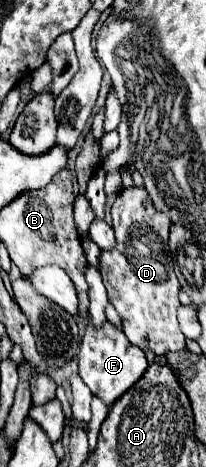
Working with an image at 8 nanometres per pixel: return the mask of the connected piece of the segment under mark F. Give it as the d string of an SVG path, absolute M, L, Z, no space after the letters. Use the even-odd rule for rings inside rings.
M111 322L103 324L101 328L93 328L93 324L87 326L87 332L79 346L79 376L89 386L89 390L107 406L113 406L113 402L145 374L147 366L149 364L145 352L133 346Z

